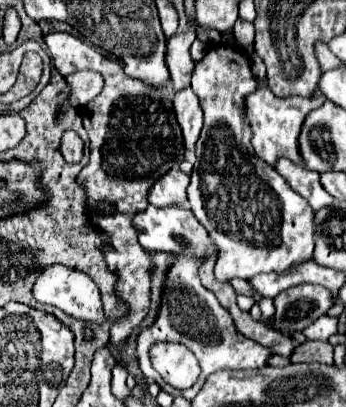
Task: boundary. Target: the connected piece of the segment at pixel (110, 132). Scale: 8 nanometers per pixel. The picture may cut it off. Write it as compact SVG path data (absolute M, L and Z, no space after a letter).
M52 31L44 37L44 43L60 75L66 77L74 71L90 69L104 77L104 91L92 103L82 107L84 127L90 137L90 163L82 169L78 183L88 191L88 211L92 203L92 223L110 235L104 259L108 269L118 273L118 297L130 305L128 317L116 321L110 331L112 345L120 347L150 311L150 275L154 269L148 253L138 243L132 217L148 207L148 189L154 181L182 163L186 153L184 139L180 125L176 123L172 101L166 99L160 89L146 87L144 81L126 75L118 59L110 59L90 42L80 41L70 33Z

